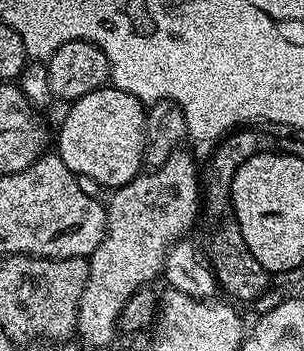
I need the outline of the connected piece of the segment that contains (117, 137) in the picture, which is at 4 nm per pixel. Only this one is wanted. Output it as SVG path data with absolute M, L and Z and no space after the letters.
M114 87L95 89L89 95L70 102L67 114L59 125L57 155L80 178L88 177L114 191L138 177L144 168L145 123L144 102Z

